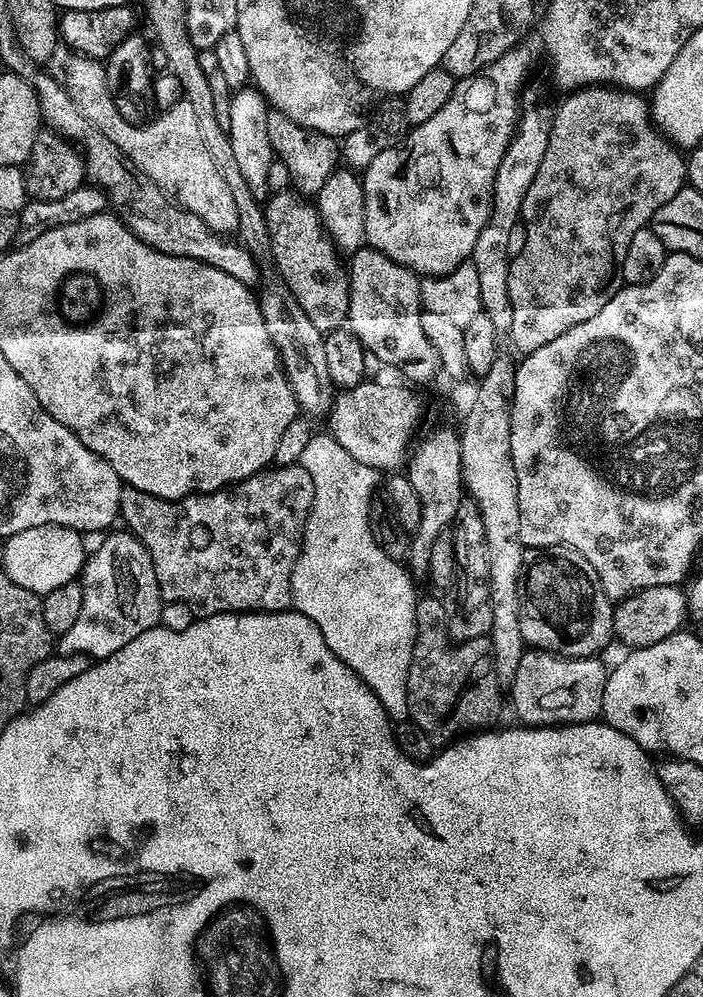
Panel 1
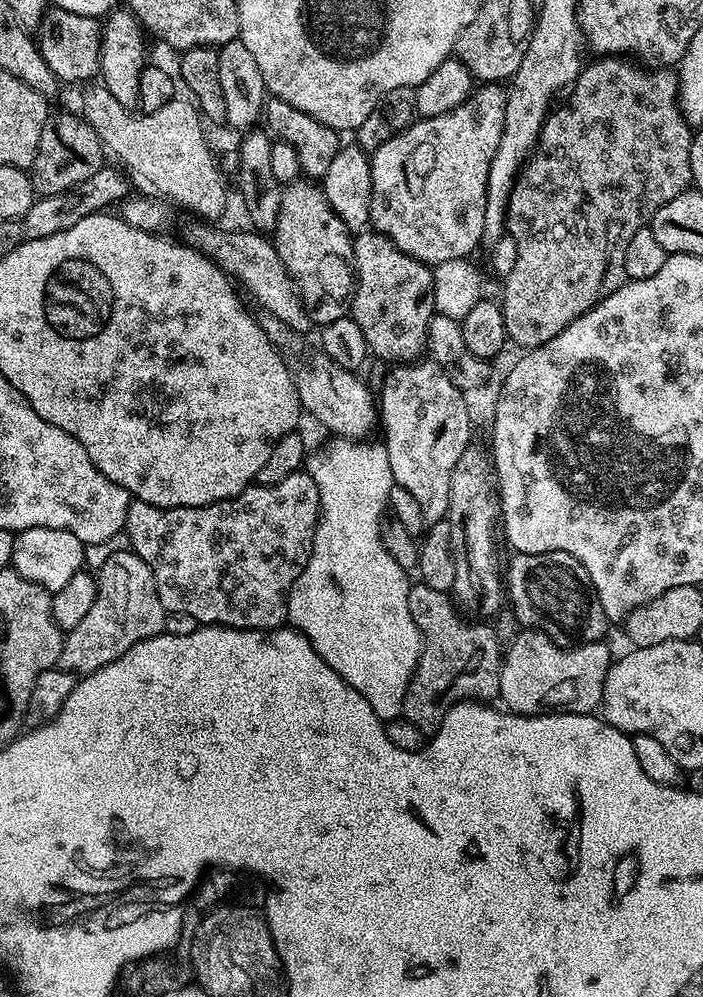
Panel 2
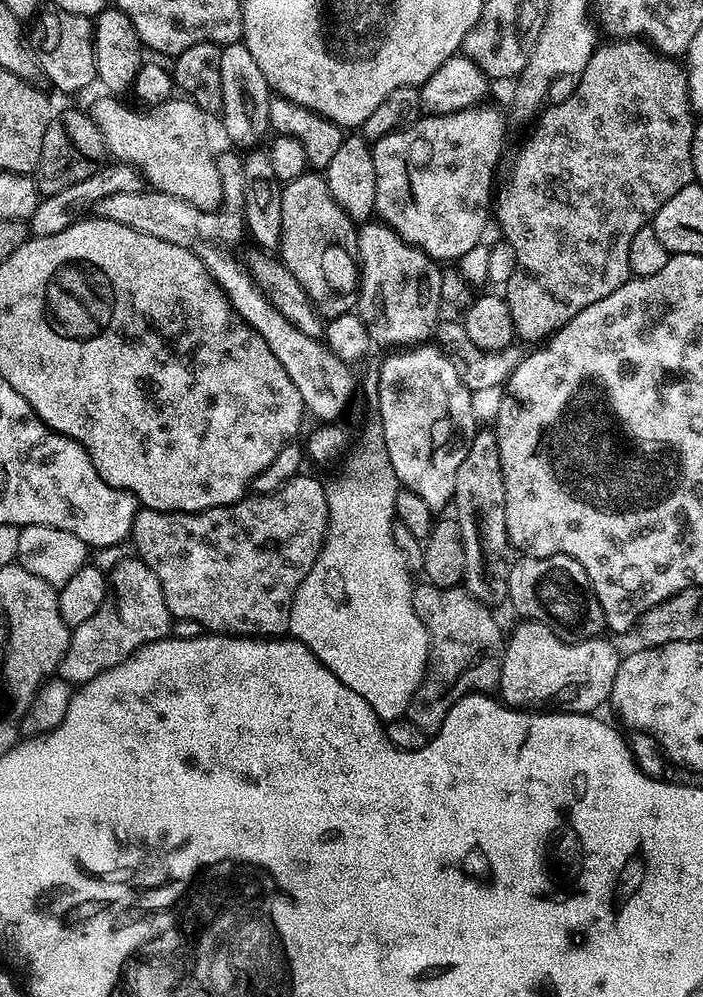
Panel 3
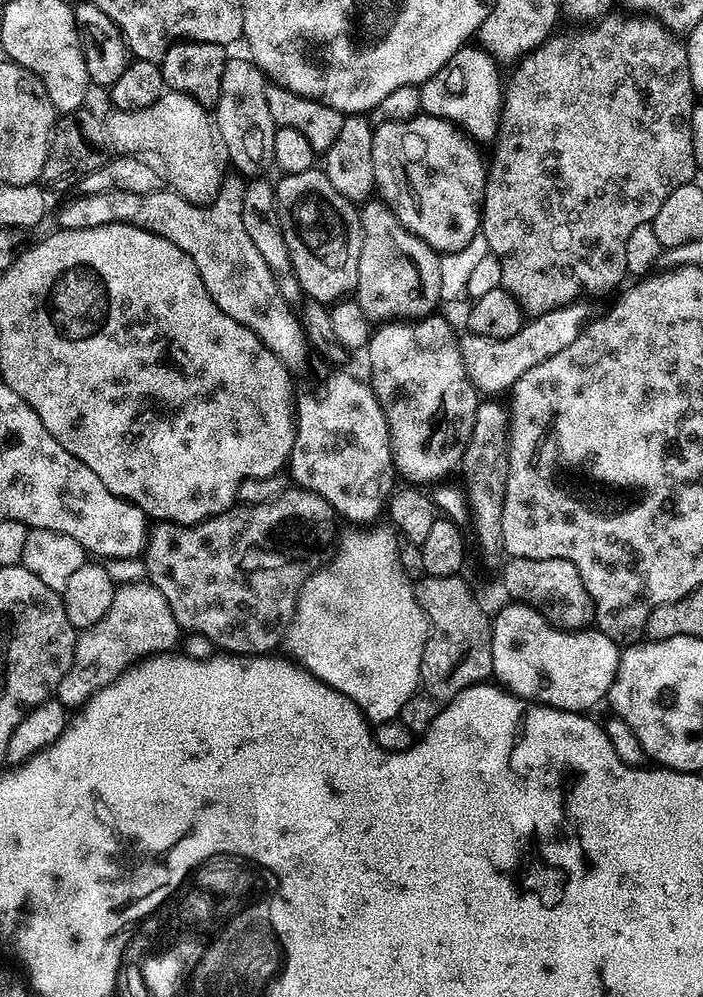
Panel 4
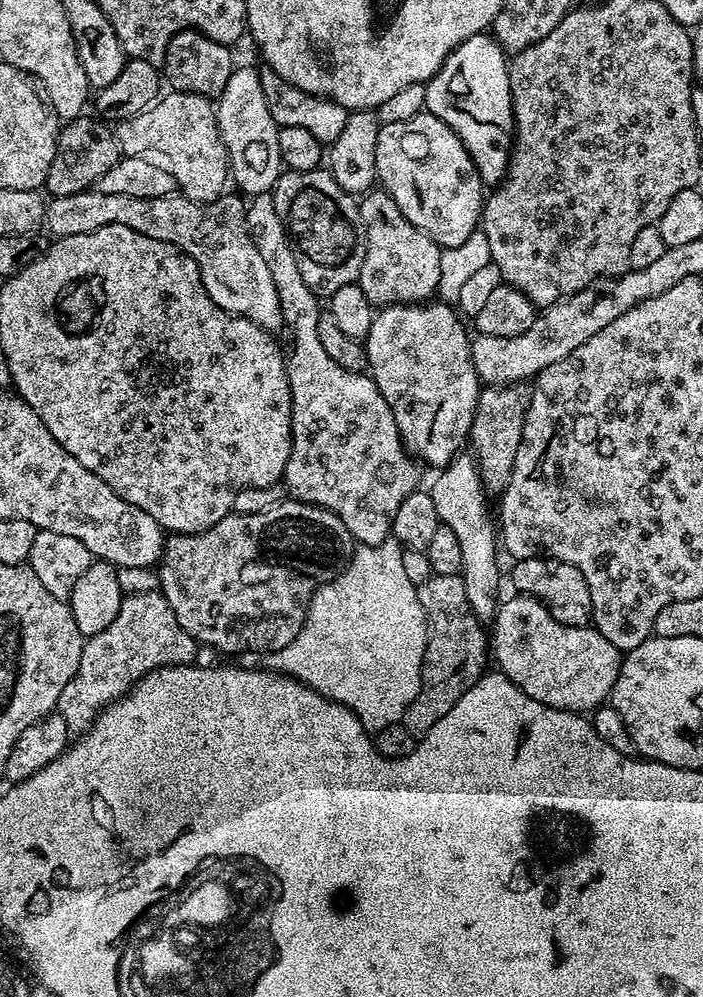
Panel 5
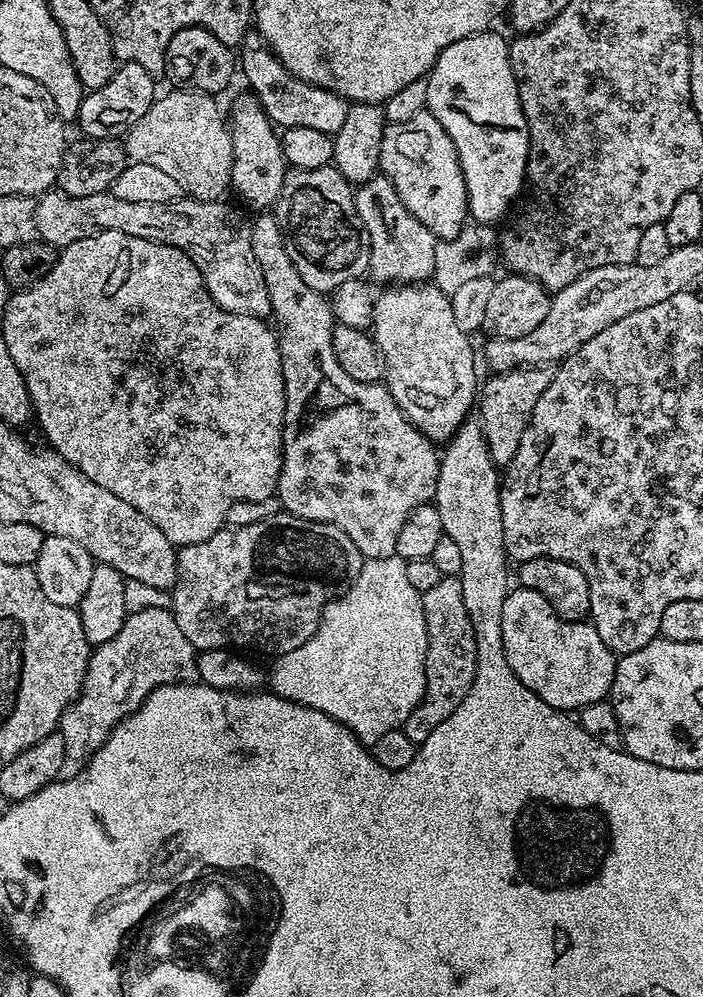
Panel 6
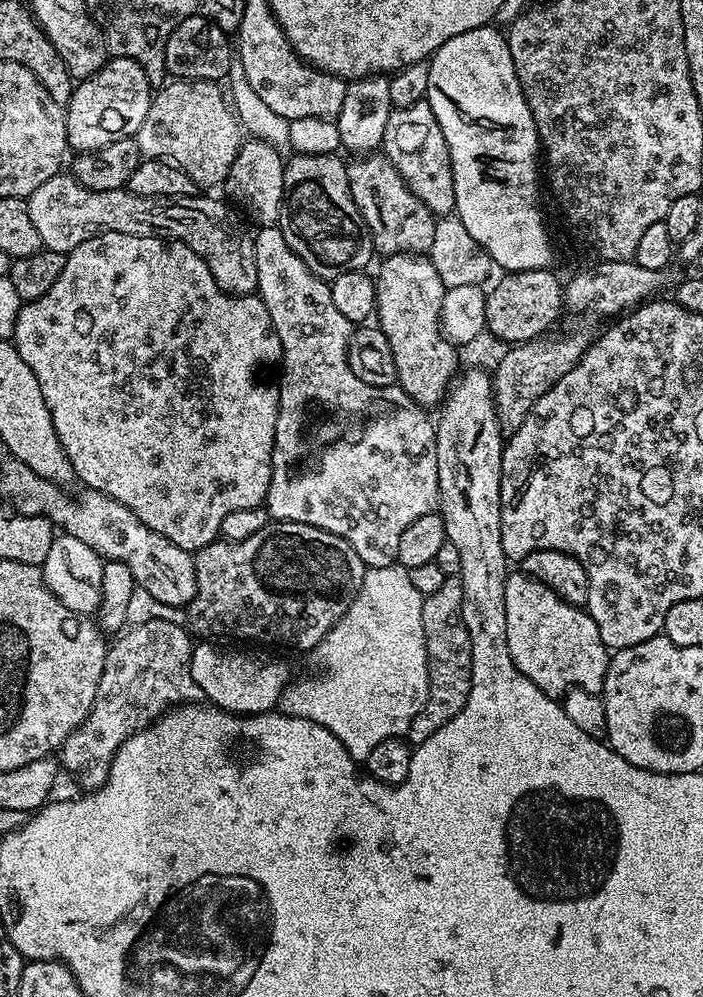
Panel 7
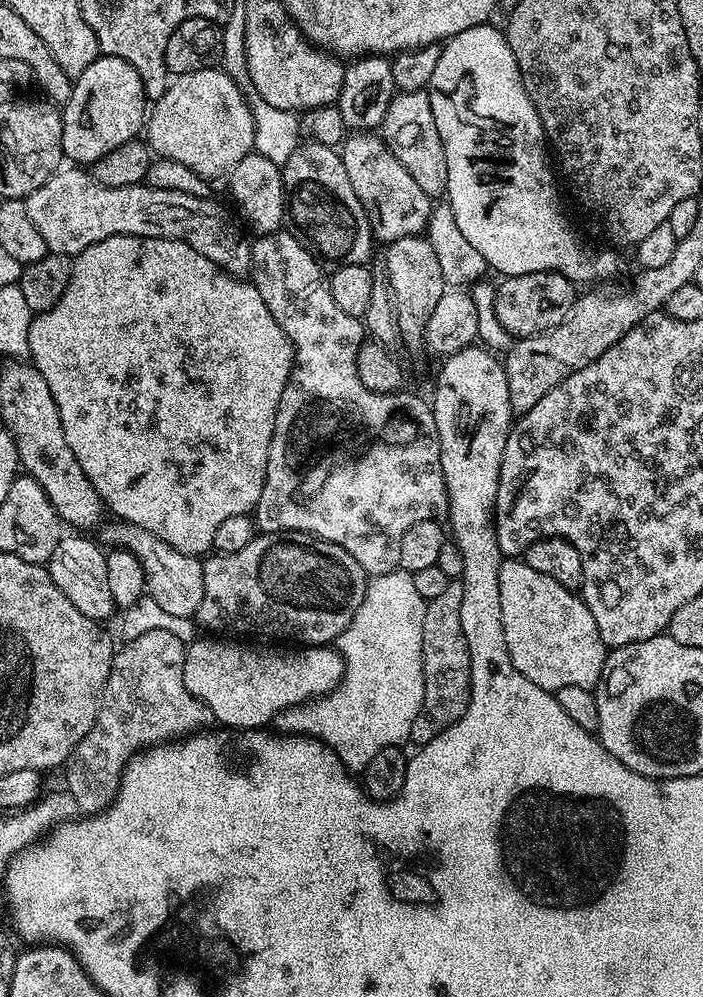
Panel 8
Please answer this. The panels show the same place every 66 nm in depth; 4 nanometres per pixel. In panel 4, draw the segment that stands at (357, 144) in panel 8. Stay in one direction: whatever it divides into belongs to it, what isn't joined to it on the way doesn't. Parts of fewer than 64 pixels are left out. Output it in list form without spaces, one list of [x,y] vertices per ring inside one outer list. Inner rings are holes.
[[[379,198],[369,199],[359,214],[364,237],[362,254],[358,254],[354,299],[362,306],[366,318],[373,322],[415,322],[433,315],[442,304],[441,253],[422,242],[422,238],[410,234]]]

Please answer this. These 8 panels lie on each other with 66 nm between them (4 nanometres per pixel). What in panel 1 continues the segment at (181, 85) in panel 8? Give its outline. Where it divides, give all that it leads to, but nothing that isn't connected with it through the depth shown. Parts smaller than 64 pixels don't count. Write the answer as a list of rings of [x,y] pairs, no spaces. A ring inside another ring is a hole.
[[[72,58],[68,64],[68,73],[62,76],[74,106],[95,128],[102,130],[118,150],[133,164],[137,172],[150,178],[165,196],[174,198],[181,208],[190,210],[206,222],[216,232],[231,233],[240,223],[240,211],[234,206],[230,186],[214,170],[210,150],[202,143],[202,133],[198,130],[198,114],[190,110],[160,112],[157,120],[149,124],[131,124],[120,113],[121,105],[117,97],[108,89],[108,69],[96,58]]]

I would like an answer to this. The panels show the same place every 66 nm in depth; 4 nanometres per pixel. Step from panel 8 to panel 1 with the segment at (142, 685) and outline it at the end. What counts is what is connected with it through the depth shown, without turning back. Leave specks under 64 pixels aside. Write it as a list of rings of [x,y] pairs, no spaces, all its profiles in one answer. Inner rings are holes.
[[[127,530],[115,532],[108,534],[113,536],[105,535],[103,537],[105,540],[93,552],[91,549],[90,555],[84,561],[84,570],[78,580],[82,590],[78,622],[74,622],[74,626],[70,626],[70,630],[59,637],[58,652],[61,656],[86,656],[93,661],[104,660],[110,654],[122,650],[126,642],[138,638],[138,634],[161,623],[162,601],[158,590],[158,578],[150,562],[150,554],[131,532]]]

